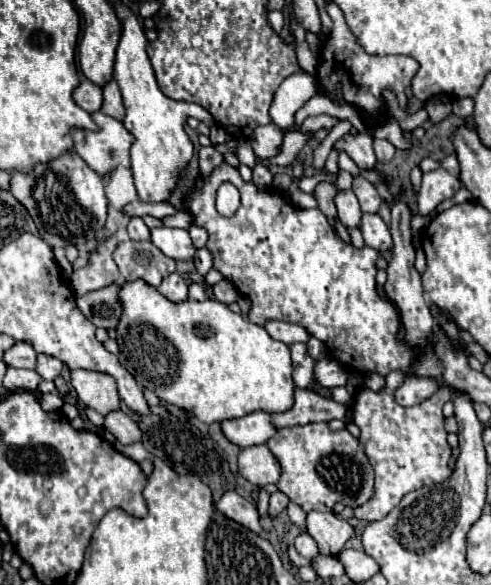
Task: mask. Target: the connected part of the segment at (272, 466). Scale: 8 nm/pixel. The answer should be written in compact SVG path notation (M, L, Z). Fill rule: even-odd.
M253 445L241 449L239 453L239 473L253 485L265 487L269 483L277 483L281 477L281 465L273 457L267 445Z

